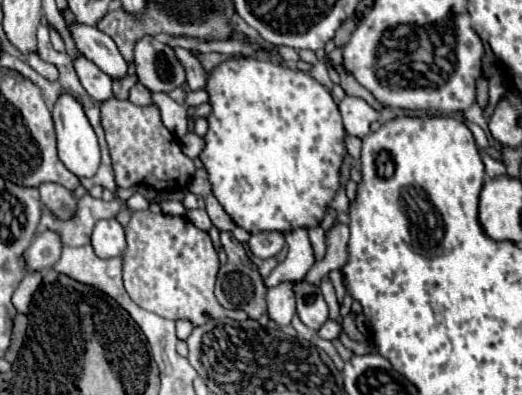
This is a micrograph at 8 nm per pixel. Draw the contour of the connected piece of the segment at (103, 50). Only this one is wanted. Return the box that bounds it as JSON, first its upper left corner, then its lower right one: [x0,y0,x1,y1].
[67,17,129,79]

